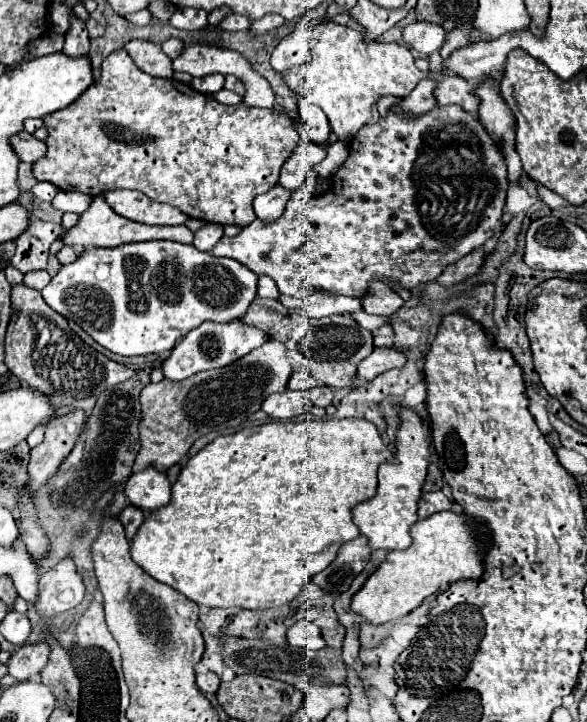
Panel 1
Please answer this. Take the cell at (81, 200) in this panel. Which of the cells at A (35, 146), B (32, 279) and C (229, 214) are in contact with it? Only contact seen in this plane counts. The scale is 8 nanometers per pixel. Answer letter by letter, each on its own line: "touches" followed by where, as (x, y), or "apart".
A: apart
B: apart
C: touches (77, 191)

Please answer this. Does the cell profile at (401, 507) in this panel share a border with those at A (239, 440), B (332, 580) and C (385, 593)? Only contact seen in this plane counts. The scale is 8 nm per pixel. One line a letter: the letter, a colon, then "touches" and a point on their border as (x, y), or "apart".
A: touches (375, 492)
B: touches (366, 541)
C: touches (411, 539)

